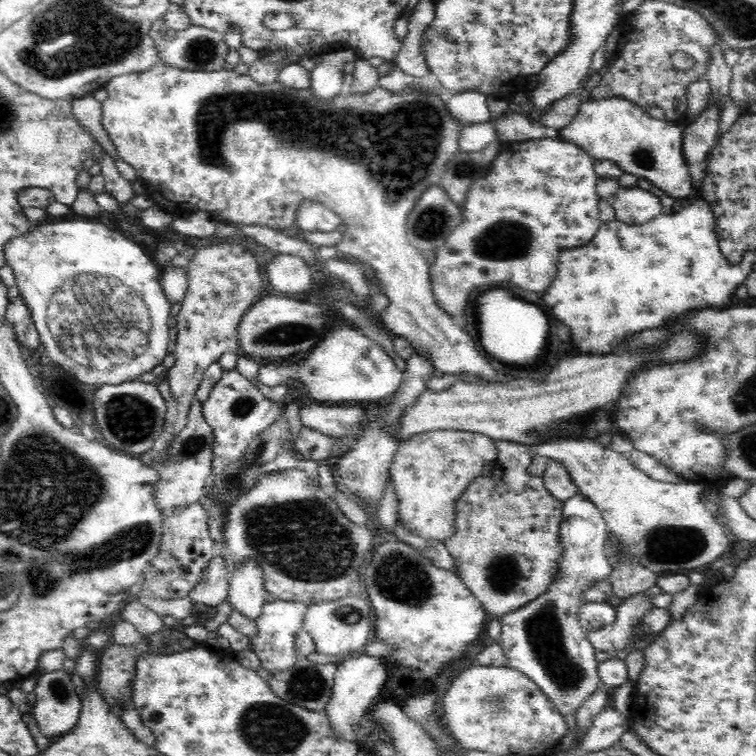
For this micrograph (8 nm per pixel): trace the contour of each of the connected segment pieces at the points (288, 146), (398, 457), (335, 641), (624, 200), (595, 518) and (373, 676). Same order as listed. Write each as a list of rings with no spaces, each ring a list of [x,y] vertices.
[[[162,62],[154,65],[150,70],[137,73],[121,74],[112,77],[106,85],[108,97],[103,101],[104,111],[102,127],[109,135],[109,140],[114,144],[118,155],[125,163],[131,164],[137,173],[142,185],[142,190],[155,202],[156,207],[161,207],[173,216],[187,211],[201,210],[210,213],[218,222],[245,224],[246,226],[268,226],[279,231],[292,226],[296,220],[297,210],[302,201],[318,201],[330,210],[336,212],[342,219],[343,240],[340,245],[340,256],[346,259],[358,260],[358,264],[372,268],[373,275],[378,279],[382,293],[389,298],[389,305],[380,313],[381,327],[390,336],[404,336],[418,353],[426,353],[434,365],[434,370],[442,374],[472,374],[481,381],[492,382],[506,379],[506,374],[494,370],[486,356],[476,348],[472,336],[466,332],[463,325],[458,323],[452,315],[446,313],[434,297],[432,281],[430,281],[430,266],[427,258],[415,246],[410,244],[407,237],[406,221],[409,212],[414,208],[416,201],[424,192],[434,185],[439,185],[444,174],[446,163],[459,152],[459,134],[462,125],[454,119],[449,112],[444,99],[434,91],[422,91],[410,87],[401,93],[380,87],[373,88],[370,92],[351,94],[341,91],[330,102],[320,100],[309,88],[288,88],[277,80],[272,84],[261,84],[250,73],[238,74],[235,70],[214,70],[202,72],[201,70],[182,70]]]
[[[431,430],[403,440],[394,452],[389,473],[399,500],[398,523],[412,533],[443,542],[455,533],[457,498],[487,463],[497,460],[497,454],[492,438],[460,430]]]
[[[353,596],[310,605],[303,623],[303,630],[314,640],[317,653],[330,657],[355,654],[371,641],[374,632],[373,607],[366,600]]]
[[[637,185],[621,187],[610,201],[616,219],[634,225],[648,222],[665,211],[660,203],[660,193],[655,190],[642,190]]]
[[[580,493],[564,501],[559,526],[562,554],[546,594],[499,618],[506,666],[532,679],[564,716],[576,713],[586,698],[602,686],[597,651],[590,644],[589,634],[581,626],[577,614],[590,586],[606,580],[612,572],[612,563],[606,558],[608,534],[606,521],[593,502]]]
[[[355,656],[337,665],[332,696],[324,711],[328,713],[330,723],[341,736],[341,740],[356,740],[356,732],[361,727],[360,719],[365,712],[368,712],[374,698],[382,695],[386,682],[388,682],[387,660],[382,656],[378,658],[376,656]]]

